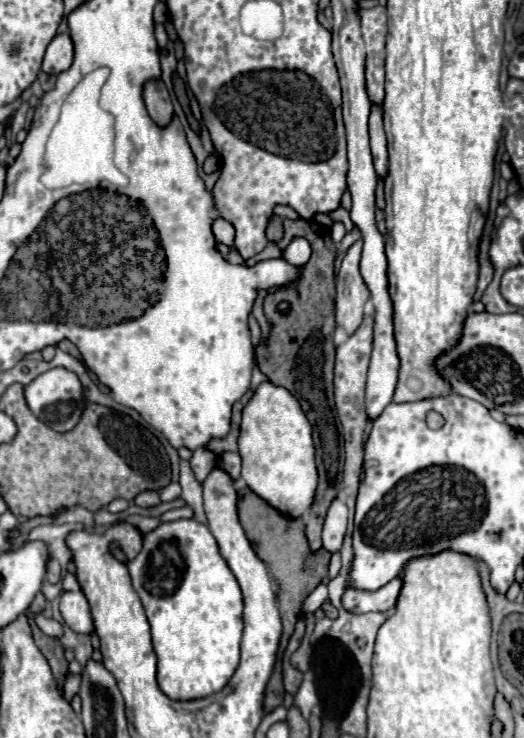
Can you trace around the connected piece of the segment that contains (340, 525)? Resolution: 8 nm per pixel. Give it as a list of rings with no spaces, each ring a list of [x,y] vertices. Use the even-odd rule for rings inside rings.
[[[334,501],[328,509],[324,531],[322,531],[322,543],[324,549],[330,553],[338,553],[346,535],[346,525],[348,525],[348,509],[342,501]]]

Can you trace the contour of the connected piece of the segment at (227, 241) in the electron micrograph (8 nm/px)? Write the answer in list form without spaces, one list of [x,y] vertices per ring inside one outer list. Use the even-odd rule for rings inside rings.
[[[218,217],[212,223],[212,233],[214,233],[218,243],[224,243],[224,245],[232,245],[234,243],[234,227],[222,217]]]

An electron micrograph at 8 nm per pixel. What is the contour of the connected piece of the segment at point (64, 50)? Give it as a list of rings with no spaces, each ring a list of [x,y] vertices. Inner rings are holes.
[[[60,33],[52,39],[52,43],[46,49],[42,71],[58,75],[72,65],[72,59],[74,59],[74,43],[68,33]]]

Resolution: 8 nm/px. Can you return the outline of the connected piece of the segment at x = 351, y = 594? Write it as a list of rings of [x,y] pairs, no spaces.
[[[402,577],[392,579],[388,585],[376,589],[376,591],[356,591],[356,589],[346,589],[342,601],[348,611],[354,613],[368,613],[368,611],[382,611],[382,613],[392,613],[396,607],[396,599],[402,589]]]

